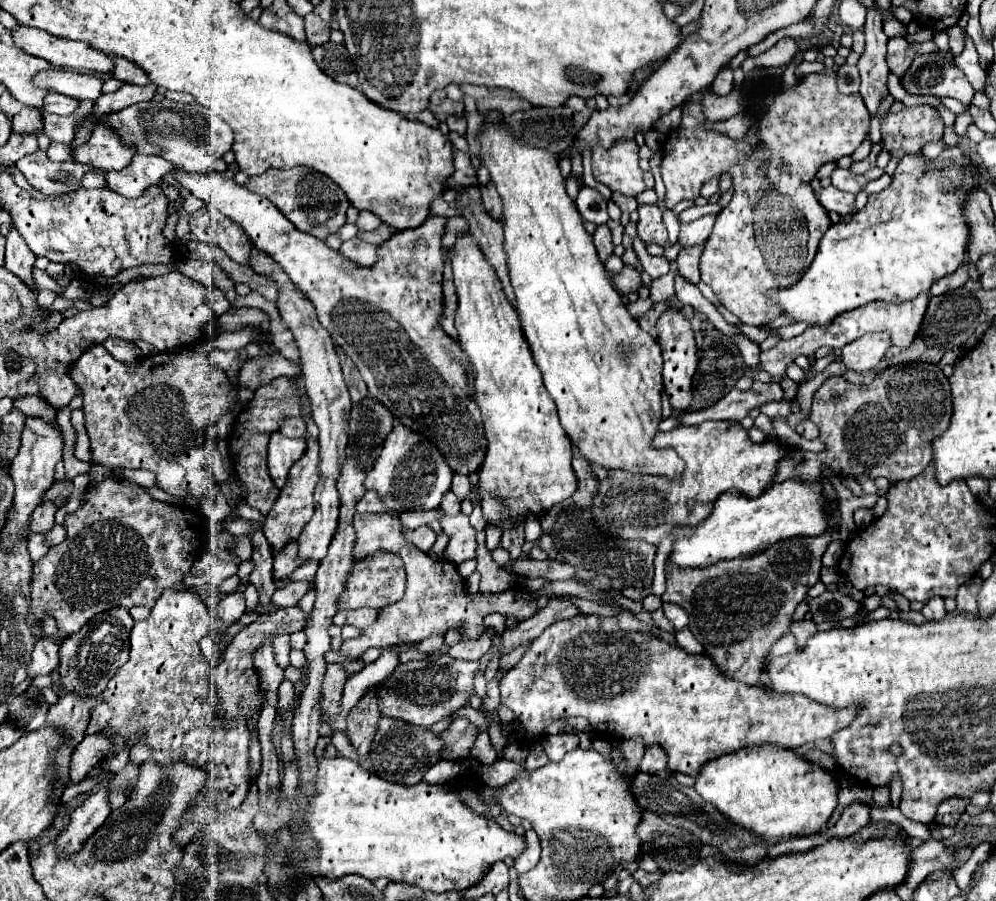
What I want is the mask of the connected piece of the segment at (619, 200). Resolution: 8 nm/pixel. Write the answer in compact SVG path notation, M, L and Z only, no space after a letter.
M613 194L613 202L621 208L621 212L625 214L631 214L637 210L637 200L635 198L629 198L629 196L623 196L623 194Z

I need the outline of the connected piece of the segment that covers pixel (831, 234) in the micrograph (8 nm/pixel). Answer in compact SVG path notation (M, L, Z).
M905 156L905 158L901 158L901 160L899 160L899 166L897 166L897 170L895 170L895 174L893 174L891 186L885 188L885 190L879 192L879 194L871 194L869 200L867 200L867 204L865 204L865 208L859 210L859 212L855 212L849 220L843 220L843 222L833 224L833 226L825 232L825 236L821 238L819 248L817 248L817 254L815 254L811 266L809 266L809 268L805 270L805 274L799 278L799 282L793 284L793 286L789 286L789 288L783 288L783 290L769 290L769 292L767 292L769 302L775 304L775 306L779 306L779 308L781 308L781 314L783 314L783 316L789 316L793 322L805 322L805 324L809 324L809 326L827 326L835 316L839 316L839 314L843 314L843 312L847 312L847 310L859 308L859 306L863 306L863 304L867 304L867 302L885 300L885 302L899 304L899 302L913 300L913 298L917 298L917 296L923 294L923 292L929 292L929 288L931 288L931 284L933 284L935 280L939 280L939 278L943 278L943 276L955 272L955 270L965 262L967 230L965 230L965 218L963 218L963 214L961 214L961 198L965 198L967 186L977 186L977 180L975 180L971 174L967 176L967 172L969 172L969 170L961 170L961 168L957 168L957 166L947 166L947 168L943 168L941 172L937 172L937 170L927 168L927 166L921 162L919 156Z

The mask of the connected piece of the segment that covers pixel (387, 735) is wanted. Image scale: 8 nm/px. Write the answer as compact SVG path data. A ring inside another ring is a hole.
M395 718L379 720L369 752L369 762L375 766L369 768L373 774L395 784L417 784L421 782L423 774L439 760L441 760L441 738L437 738L437 734L421 726L409 726L407 722Z

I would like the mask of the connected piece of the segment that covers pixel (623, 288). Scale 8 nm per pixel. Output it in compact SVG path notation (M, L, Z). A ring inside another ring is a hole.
M625 266L621 272L617 272L613 276L611 282L615 284L615 288L617 288L619 294L629 296L629 294L633 294L633 292L637 292L641 288L641 274L635 268Z

